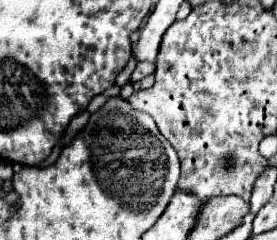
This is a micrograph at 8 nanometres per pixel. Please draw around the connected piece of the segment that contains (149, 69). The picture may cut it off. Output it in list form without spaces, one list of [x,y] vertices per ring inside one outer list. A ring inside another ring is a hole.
[[[141,61],[141,63],[135,67],[135,71],[133,71],[133,75],[131,75],[131,81],[133,81],[133,83],[135,83],[135,81],[141,81],[143,77],[147,77],[147,75],[151,75],[151,73],[155,73],[155,63]]]

